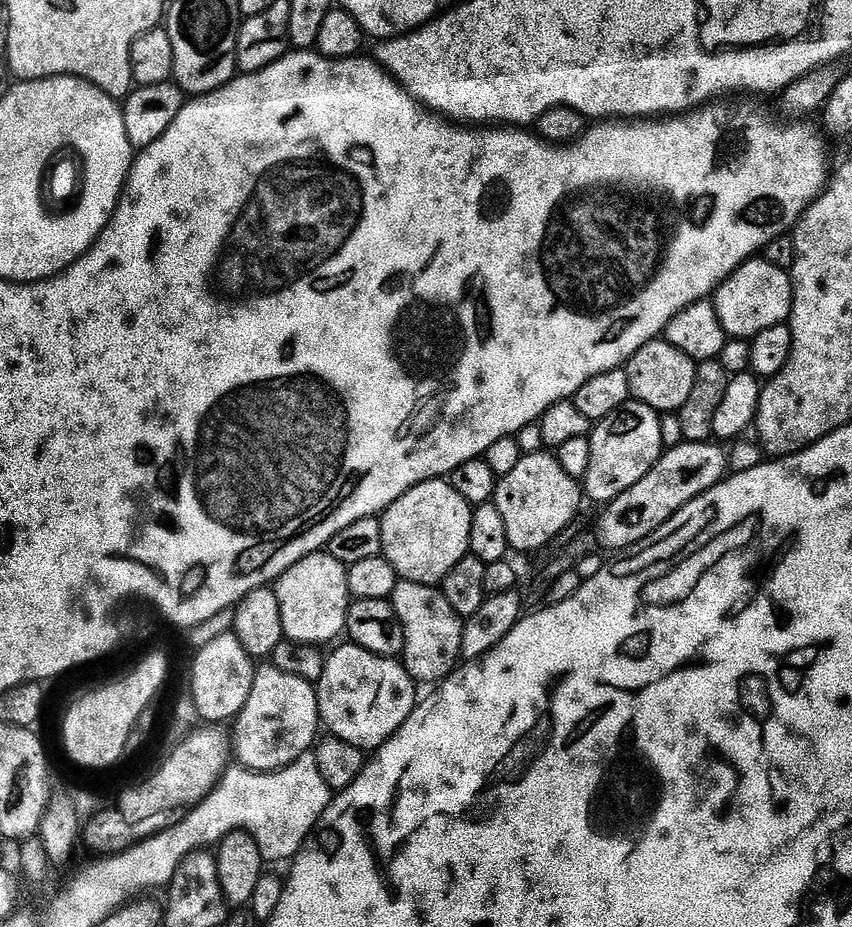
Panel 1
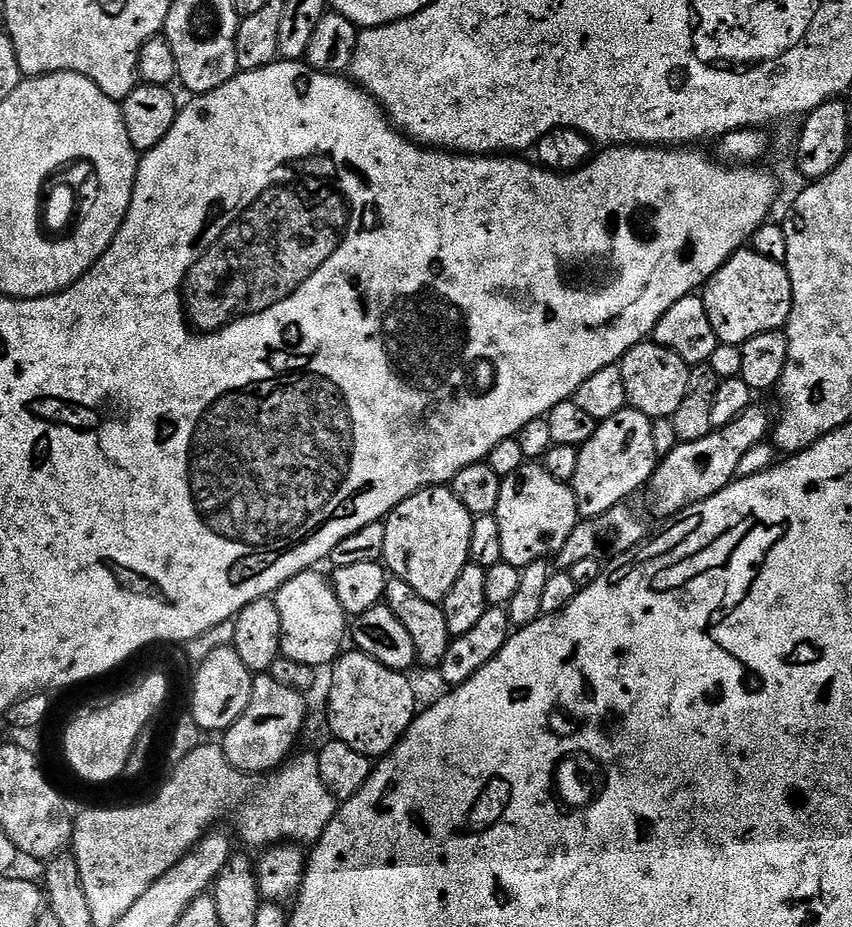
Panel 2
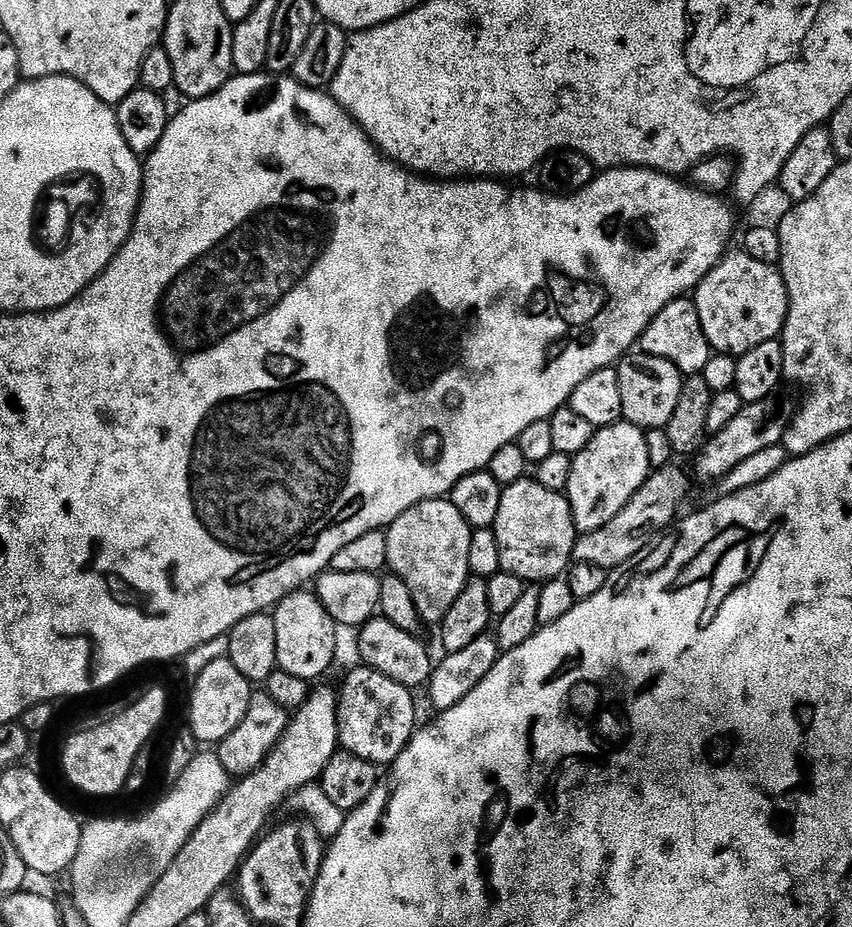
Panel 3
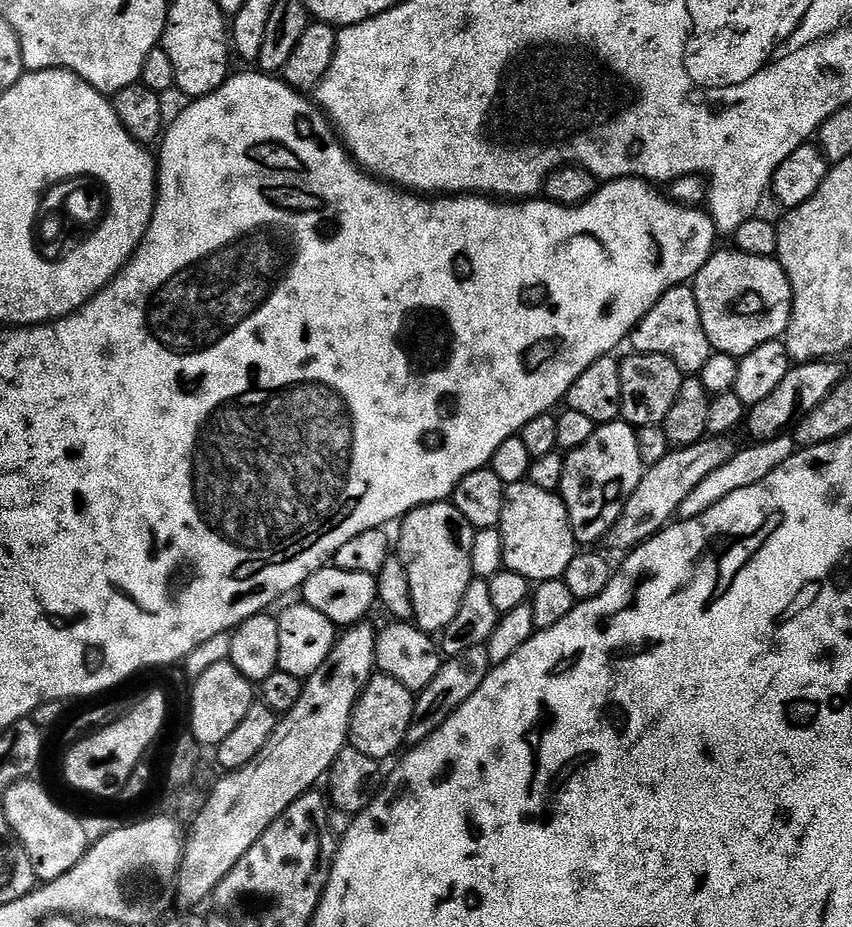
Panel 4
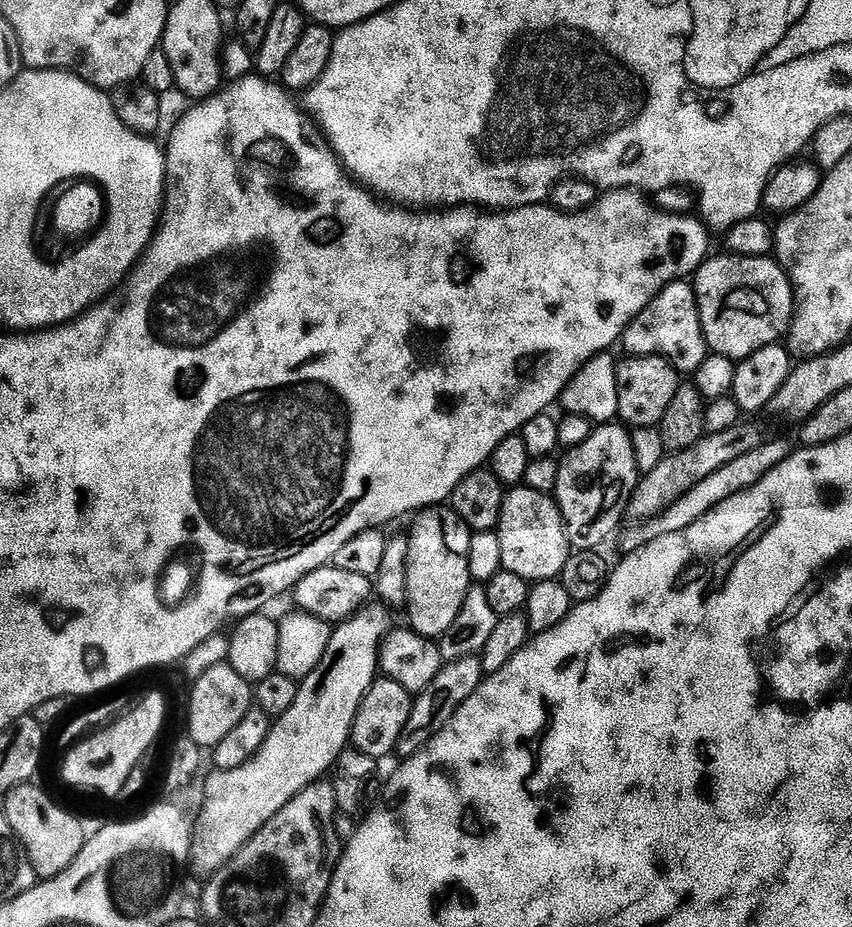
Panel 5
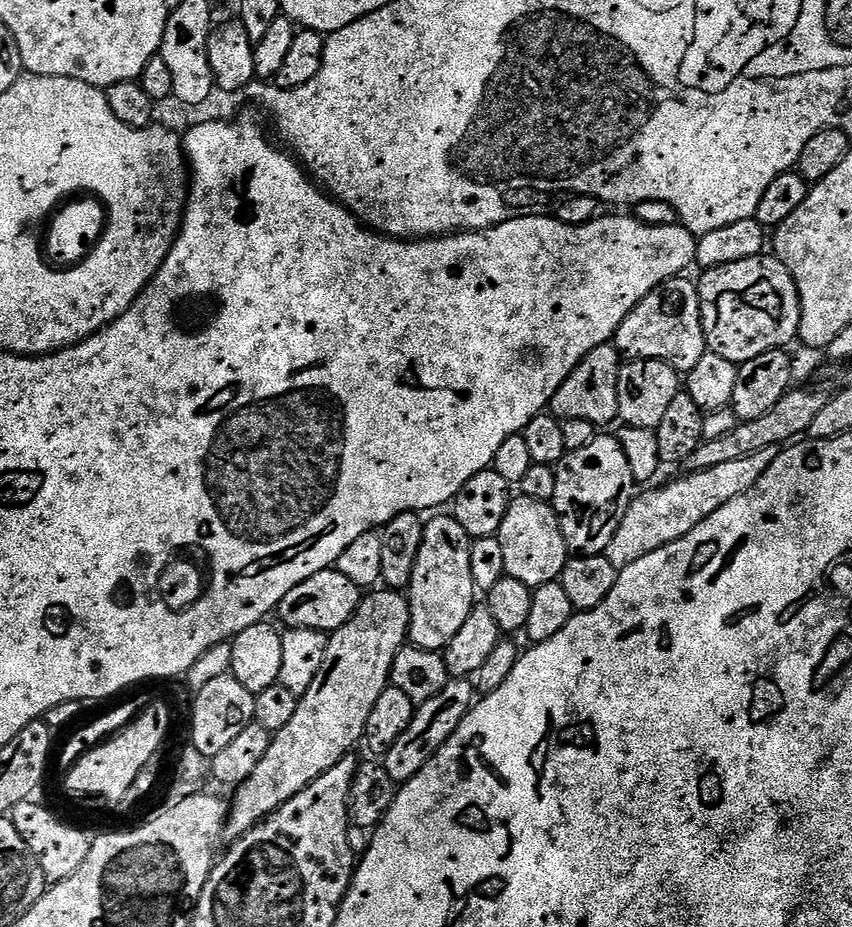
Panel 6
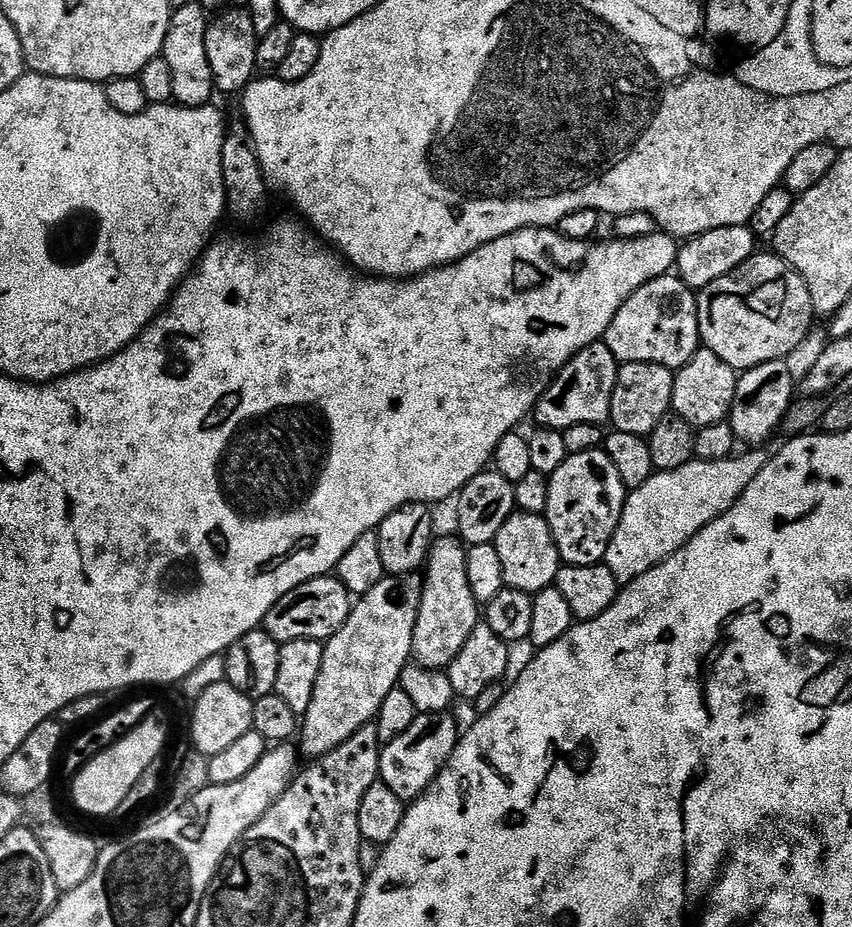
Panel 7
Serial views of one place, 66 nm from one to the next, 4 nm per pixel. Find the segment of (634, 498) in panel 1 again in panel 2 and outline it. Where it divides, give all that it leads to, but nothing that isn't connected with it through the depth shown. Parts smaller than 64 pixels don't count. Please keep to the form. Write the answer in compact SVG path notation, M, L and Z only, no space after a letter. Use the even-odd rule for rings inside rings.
M759 406L748 408L734 422L721 428L713 428L706 438L698 438L698 442L678 443L656 465L650 481L652 488L652 508L660 516L675 517L689 508L691 504L702 502L737 479L738 462L753 446L765 443L770 436L770 416Z

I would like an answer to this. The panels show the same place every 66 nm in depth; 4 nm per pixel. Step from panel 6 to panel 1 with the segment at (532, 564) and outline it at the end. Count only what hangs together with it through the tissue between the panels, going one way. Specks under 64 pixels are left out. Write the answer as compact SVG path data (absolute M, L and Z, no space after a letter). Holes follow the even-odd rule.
M551 451L521 455L510 474L499 477L494 503L506 525L508 547L515 552L536 552L556 540L576 520L582 501L582 484L556 461Z

